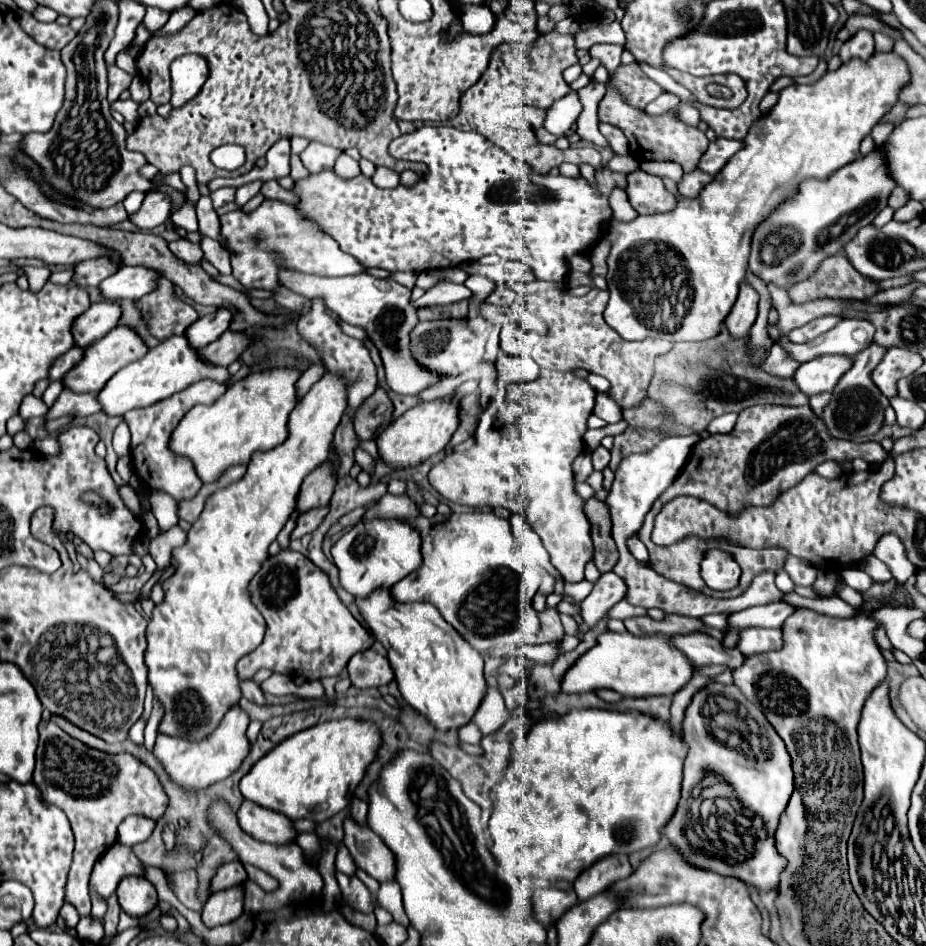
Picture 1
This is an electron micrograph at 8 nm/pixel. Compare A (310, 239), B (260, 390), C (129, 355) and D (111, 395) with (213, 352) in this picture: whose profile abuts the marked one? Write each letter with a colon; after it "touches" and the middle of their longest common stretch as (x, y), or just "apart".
A: apart
B: apart
C: apart
D: touches (207, 363)

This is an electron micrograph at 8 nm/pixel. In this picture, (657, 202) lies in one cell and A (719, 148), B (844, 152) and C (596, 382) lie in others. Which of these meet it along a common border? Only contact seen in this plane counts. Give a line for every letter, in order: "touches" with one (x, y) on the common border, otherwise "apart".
A: apart
B: touches (660, 212)
C: apart

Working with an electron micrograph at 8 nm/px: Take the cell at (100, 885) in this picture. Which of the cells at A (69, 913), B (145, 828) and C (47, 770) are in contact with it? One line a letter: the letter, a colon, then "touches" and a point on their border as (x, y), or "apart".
A: apart
B: touches (124, 843)
C: touches (96, 862)

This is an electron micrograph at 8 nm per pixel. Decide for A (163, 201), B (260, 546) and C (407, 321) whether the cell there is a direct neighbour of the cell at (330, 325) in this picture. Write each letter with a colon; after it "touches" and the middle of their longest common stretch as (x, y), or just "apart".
A: apart
B: touches (344, 379)
C: touches (326, 307)

